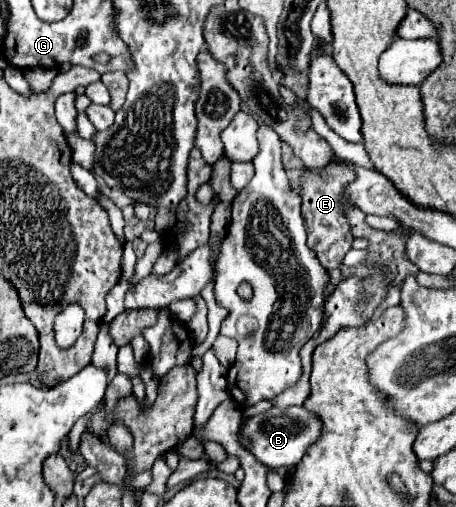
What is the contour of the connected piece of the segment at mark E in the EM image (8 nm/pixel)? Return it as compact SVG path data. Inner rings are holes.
M330 162L320 170L304 168L300 176L302 216L304 216L306 232L308 232L308 246L314 248L320 264L324 264L326 270L338 268L354 242L354 234L346 218L346 208L354 208L354 204L350 202L346 194L346 186L354 180L356 180L356 172L352 164L346 164L346 162L342 164Z

